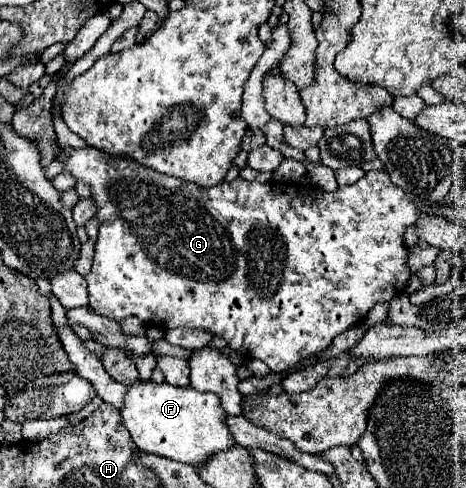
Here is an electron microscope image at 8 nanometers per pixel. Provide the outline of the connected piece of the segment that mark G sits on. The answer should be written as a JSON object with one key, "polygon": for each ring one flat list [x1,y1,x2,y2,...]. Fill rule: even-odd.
{"polygon":[[58,139,52,143,56,145,54,159,64,165,64,173,70,173,76,177,76,181,82,181,90,185,92,189,92,201,96,201,96,219,100,223,98,227,98,241,96,241,96,255,92,261,92,269,86,275,88,281,88,293,90,293,90,307,114,321,122,321,124,317,140,317,146,325,156,325,162,329,176,329,176,327,190,327,190,329,202,329,212,335,222,337,230,349,242,353,244,357,256,357,264,361,272,373,284,373,290,365,298,363,304,357,310,357,318,351,324,351,336,335,346,331,352,325,358,325,366,313,376,303,392,301,394,295,402,293,408,283,408,249,404,247,404,231,408,225,412,225,418,217,418,209,414,203,404,195,402,189,392,185,386,171,366,171,366,175,352,185,342,185,334,193,316,189,314,185,284,185,284,183,258,183,258,181,246,181,246,179,234,179,224,181,222,185,212,187,212,199,210,191,206,187,184,183,176,177,160,175,152,169,146,169,130,159,114,159,112,155,96,149,96,147,68,147,60,145]]}

